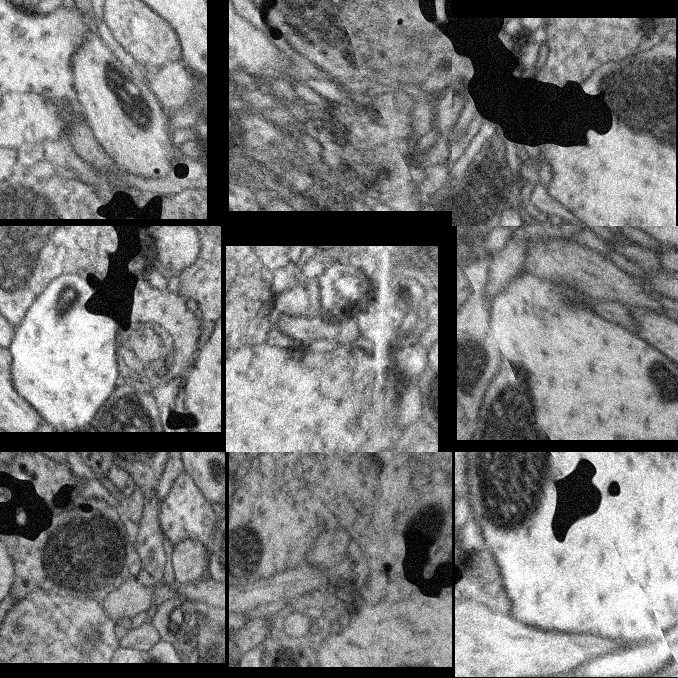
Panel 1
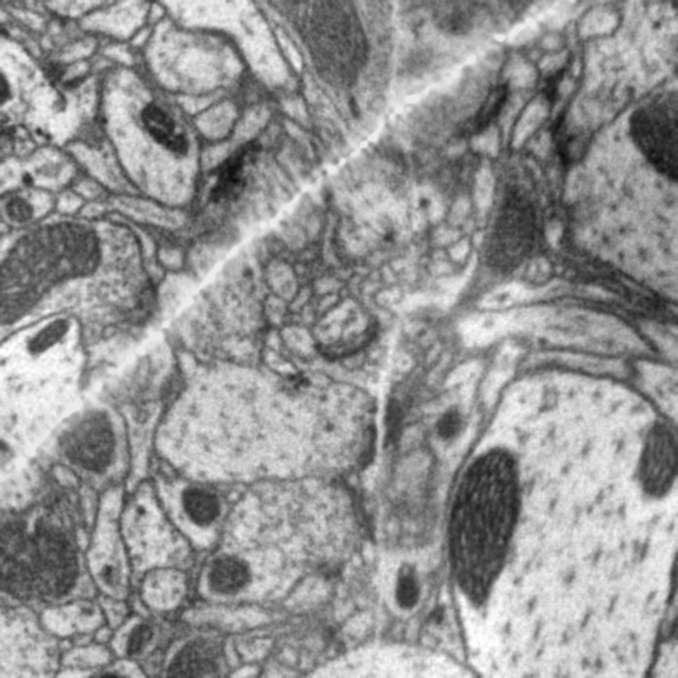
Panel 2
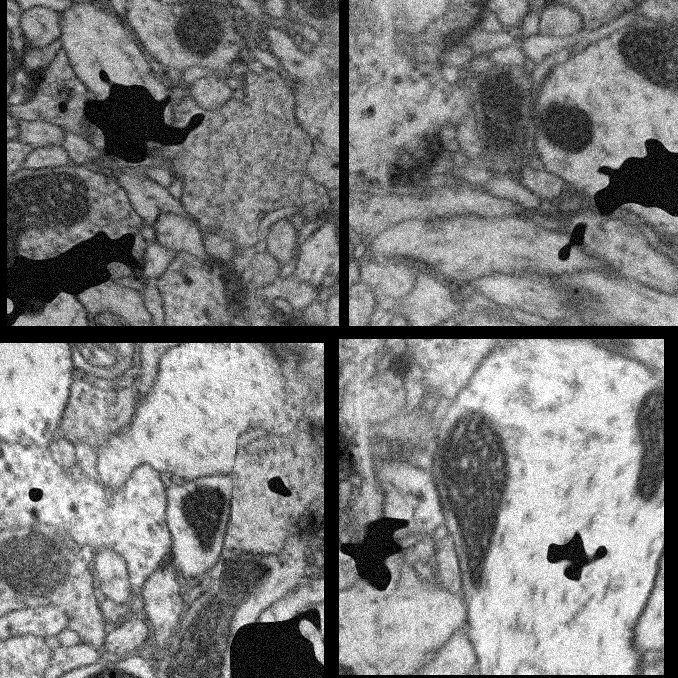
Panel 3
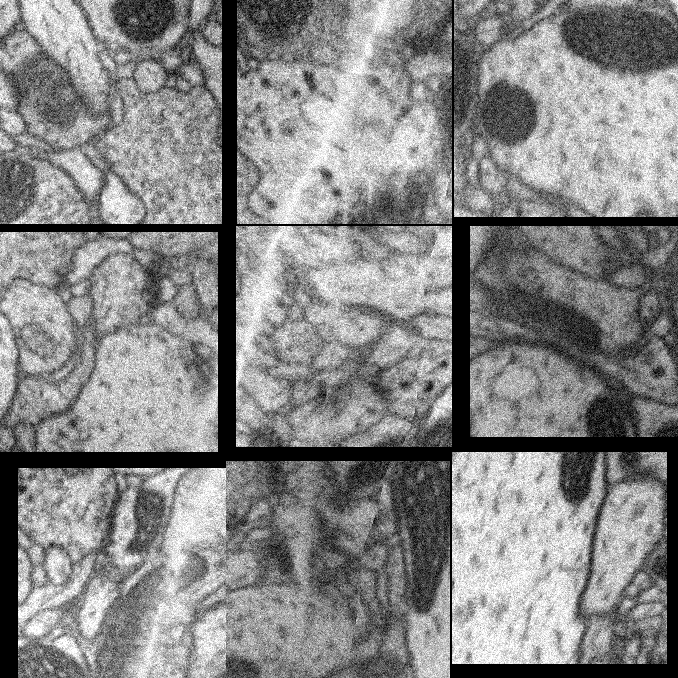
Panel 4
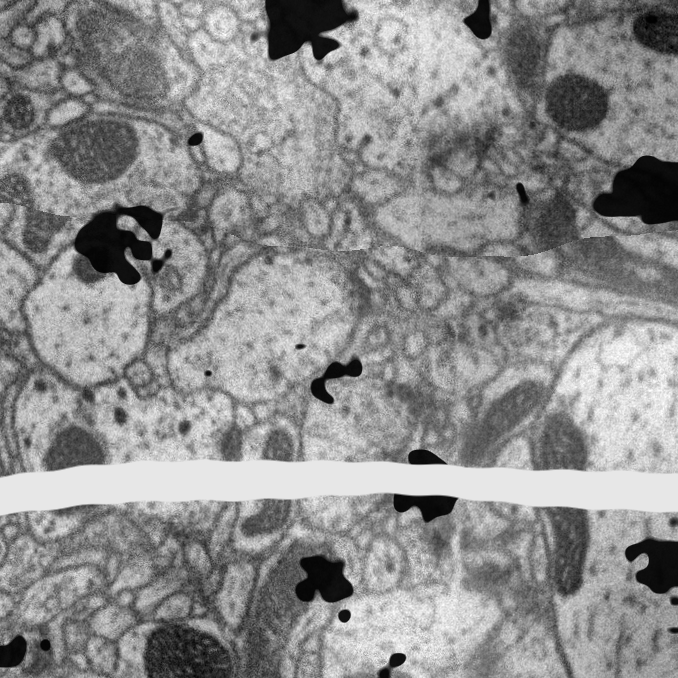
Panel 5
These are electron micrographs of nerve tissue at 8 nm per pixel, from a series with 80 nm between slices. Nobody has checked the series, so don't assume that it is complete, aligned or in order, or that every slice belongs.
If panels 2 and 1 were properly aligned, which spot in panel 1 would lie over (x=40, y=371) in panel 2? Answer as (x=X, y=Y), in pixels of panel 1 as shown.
(x=69, y=349)

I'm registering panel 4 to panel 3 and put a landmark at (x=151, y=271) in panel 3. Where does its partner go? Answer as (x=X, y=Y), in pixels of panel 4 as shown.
(x=80, y=273)

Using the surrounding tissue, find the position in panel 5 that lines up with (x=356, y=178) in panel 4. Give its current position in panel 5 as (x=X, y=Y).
(x=426, y=112)

